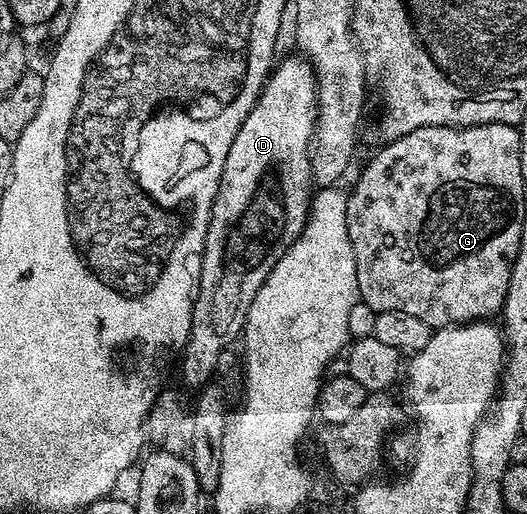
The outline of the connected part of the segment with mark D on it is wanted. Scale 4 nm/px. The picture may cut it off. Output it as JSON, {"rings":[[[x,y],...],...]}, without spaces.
{"rings":[[[295,54],[280,59],[274,65],[263,91],[256,98],[255,105],[249,110],[245,122],[241,122],[237,138],[233,138],[233,146],[229,146],[229,154],[221,170],[219,189],[209,218],[209,230],[205,234],[205,250],[197,281],[191,330],[187,345],[181,353],[183,380],[187,384],[203,386],[214,377],[211,375],[214,374],[223,351],[243,335],[249,306],[253,306],[257,290],[263,285],[265,278],[269,278],[273,266],[277,266],[277,262],[287,253],[289,246],[293,246],[293,242],[307,225],[313,195],[309,149],[318,116],[319,90],[311,65]]]}

